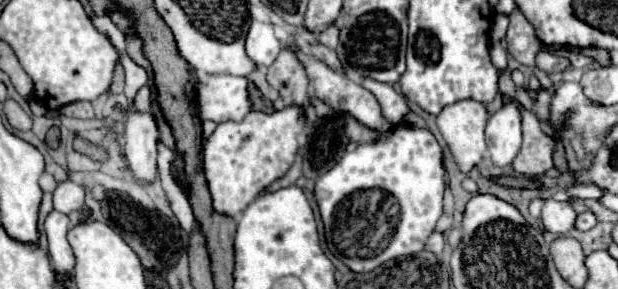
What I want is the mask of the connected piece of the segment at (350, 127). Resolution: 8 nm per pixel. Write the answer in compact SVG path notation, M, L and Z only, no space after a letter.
M348 112L322 118L310 136L310 170L306 170L304 176L318 178L328 172L338 162L348 142L372 142L378 136L376 130L360 124Z

